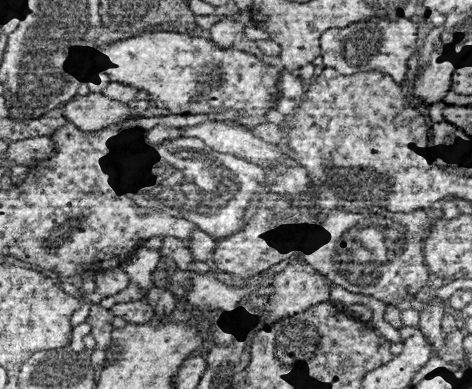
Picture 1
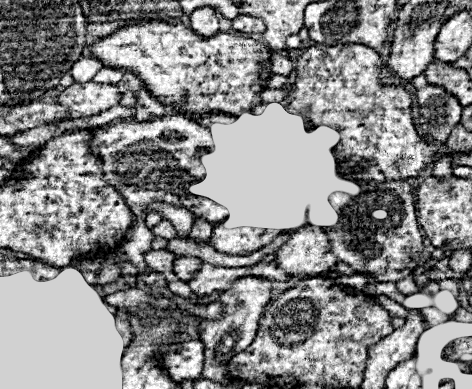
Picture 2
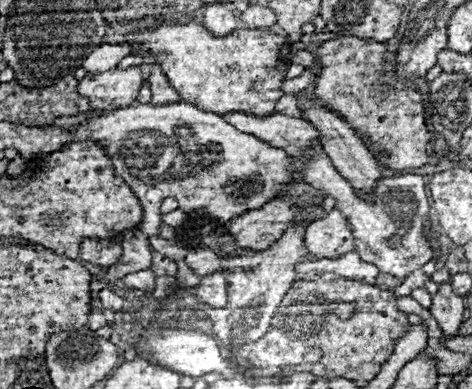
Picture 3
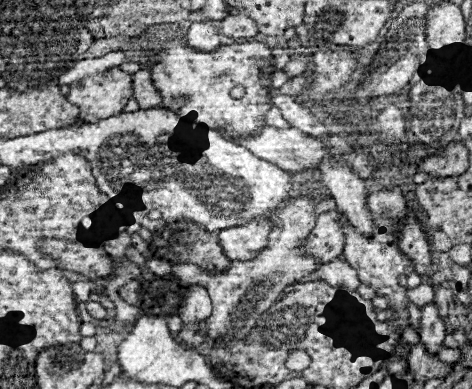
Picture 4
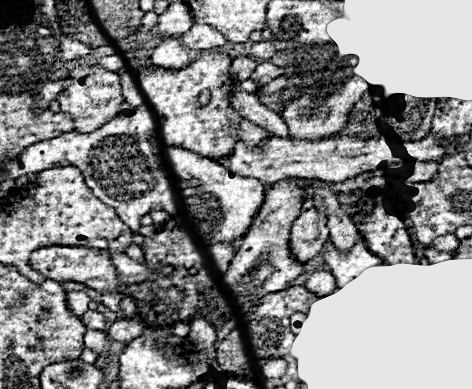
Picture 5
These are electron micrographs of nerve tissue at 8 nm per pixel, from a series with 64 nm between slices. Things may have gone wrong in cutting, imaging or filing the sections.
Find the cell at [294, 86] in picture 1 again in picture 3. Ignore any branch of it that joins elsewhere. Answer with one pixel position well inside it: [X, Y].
[306, 58]

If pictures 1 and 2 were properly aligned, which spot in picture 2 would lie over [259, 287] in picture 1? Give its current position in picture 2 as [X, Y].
[256, 265]

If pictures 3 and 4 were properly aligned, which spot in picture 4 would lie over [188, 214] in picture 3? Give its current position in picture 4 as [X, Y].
[173, 223]

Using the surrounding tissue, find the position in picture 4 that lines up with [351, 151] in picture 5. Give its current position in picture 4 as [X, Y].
[380, 150]

